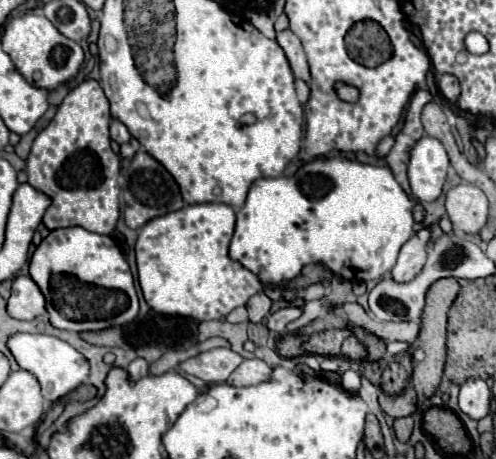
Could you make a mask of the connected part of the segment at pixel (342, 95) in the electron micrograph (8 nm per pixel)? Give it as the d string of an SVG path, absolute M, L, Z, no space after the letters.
M335 83L335 93L339 99L347 101L347 103L355 103L359 99L359 91L353 87L353 85L347 85L347 83Z

